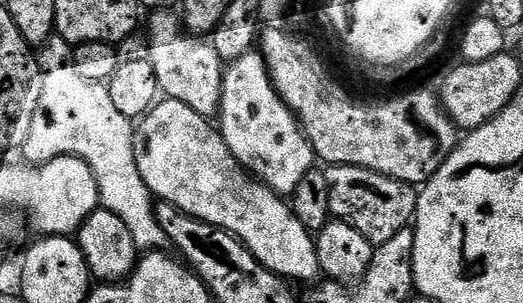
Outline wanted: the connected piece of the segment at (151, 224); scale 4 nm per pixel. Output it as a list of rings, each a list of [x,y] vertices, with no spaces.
[[[51,36],[37,55],[38,66],[42,69],[42,91],[36,116],[32,116],[32,128],[28,131],[28,140],[24,140],[21,157],[30,164],[51,162],[54,158],[83,158],[98,185],[98,200],[101,209],[112,212],[124,220],[132,240],[136,240],[139,251],[162,252],[170,246],[168,236],[158,227],[155,214],[155,199],[151,187],[142,179],[142,170],[138,167],[138,154],[134,151],[134,126],[131,119],[122,115],[112,104],[112,96],[107,83],[96,80],[84,80],[74,67],[74,46],[57,36]]]

